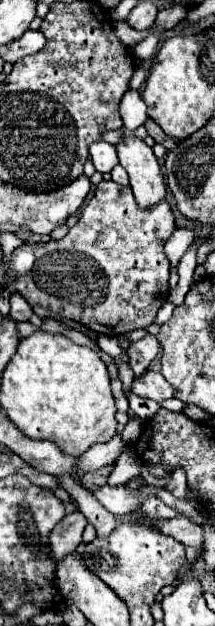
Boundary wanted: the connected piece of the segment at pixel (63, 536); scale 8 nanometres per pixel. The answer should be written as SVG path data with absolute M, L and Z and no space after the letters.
M80 511L66 515L48 535L48 547L52 549L50 555L56 563L60 563L66 555L74 553L80 545L82 531L86 527L86 517Z

